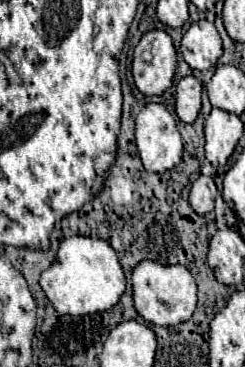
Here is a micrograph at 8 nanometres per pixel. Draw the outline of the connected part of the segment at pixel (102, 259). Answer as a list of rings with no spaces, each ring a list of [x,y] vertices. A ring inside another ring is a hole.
[[[69,237],[67,241],[61,241],[53,265],[43,271],[39,283],[59,313],[79,317],[113,309],[119,303],[127,281],[117,253],[107,245],[107,241],[93,237]]]

